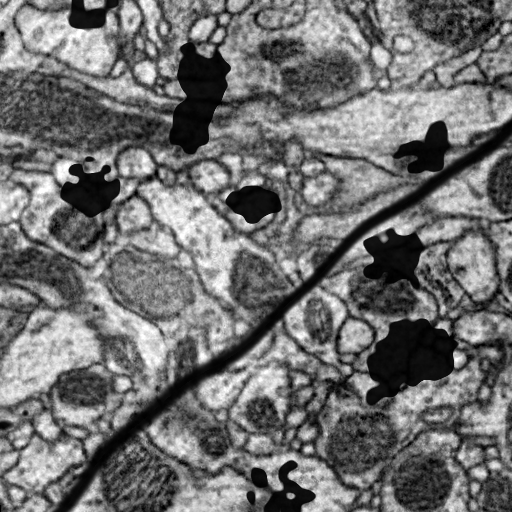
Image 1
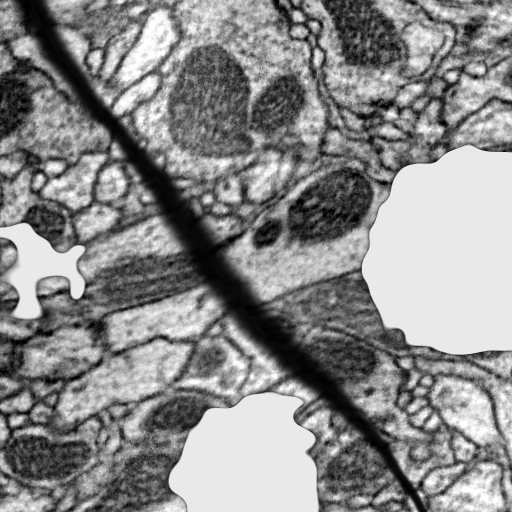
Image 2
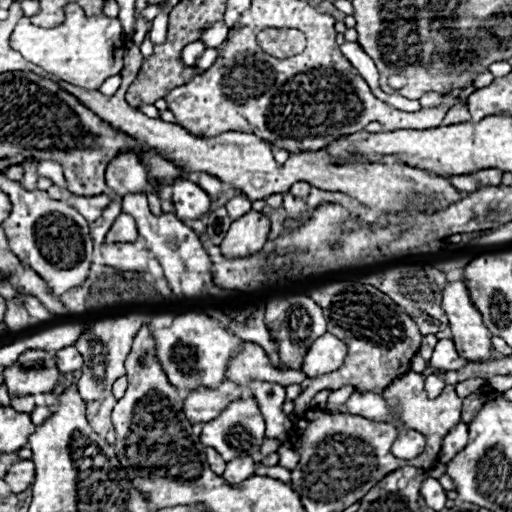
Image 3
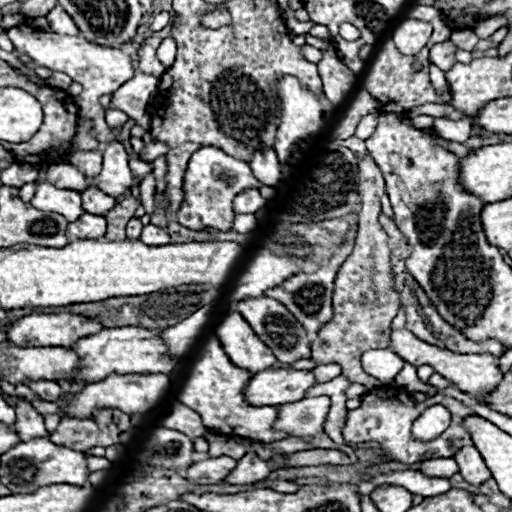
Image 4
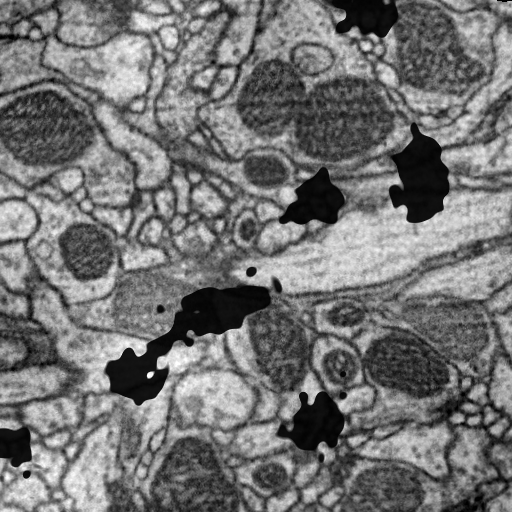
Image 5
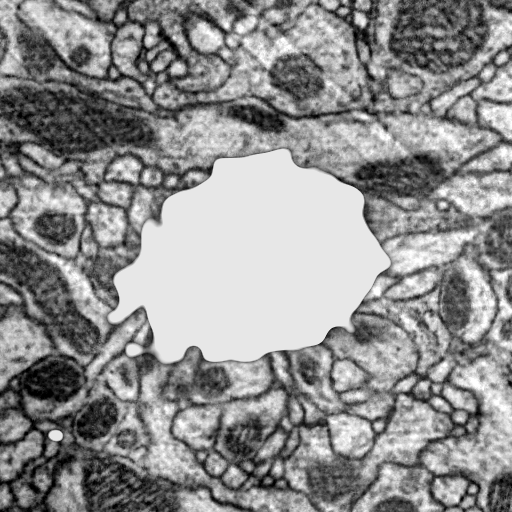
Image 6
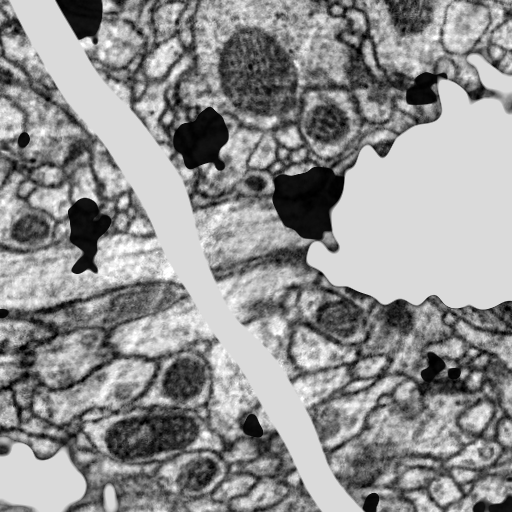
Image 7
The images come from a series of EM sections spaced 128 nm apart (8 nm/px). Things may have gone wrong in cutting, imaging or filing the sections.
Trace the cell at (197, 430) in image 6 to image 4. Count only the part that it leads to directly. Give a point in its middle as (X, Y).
(279, 386)

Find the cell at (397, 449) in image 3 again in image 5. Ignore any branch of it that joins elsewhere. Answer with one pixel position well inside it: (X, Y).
(425, 447)

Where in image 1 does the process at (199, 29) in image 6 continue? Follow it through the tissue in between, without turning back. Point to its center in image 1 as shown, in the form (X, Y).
(203, 28)

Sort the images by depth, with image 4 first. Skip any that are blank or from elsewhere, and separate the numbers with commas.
4, 7, 2, 5, 3, 1, 6

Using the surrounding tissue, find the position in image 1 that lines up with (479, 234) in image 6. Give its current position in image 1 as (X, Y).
(480, 181)

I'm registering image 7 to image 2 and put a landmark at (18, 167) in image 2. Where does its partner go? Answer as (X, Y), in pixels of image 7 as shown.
(9, 172)

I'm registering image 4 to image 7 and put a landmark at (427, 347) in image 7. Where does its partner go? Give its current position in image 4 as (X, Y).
(374, 361)

